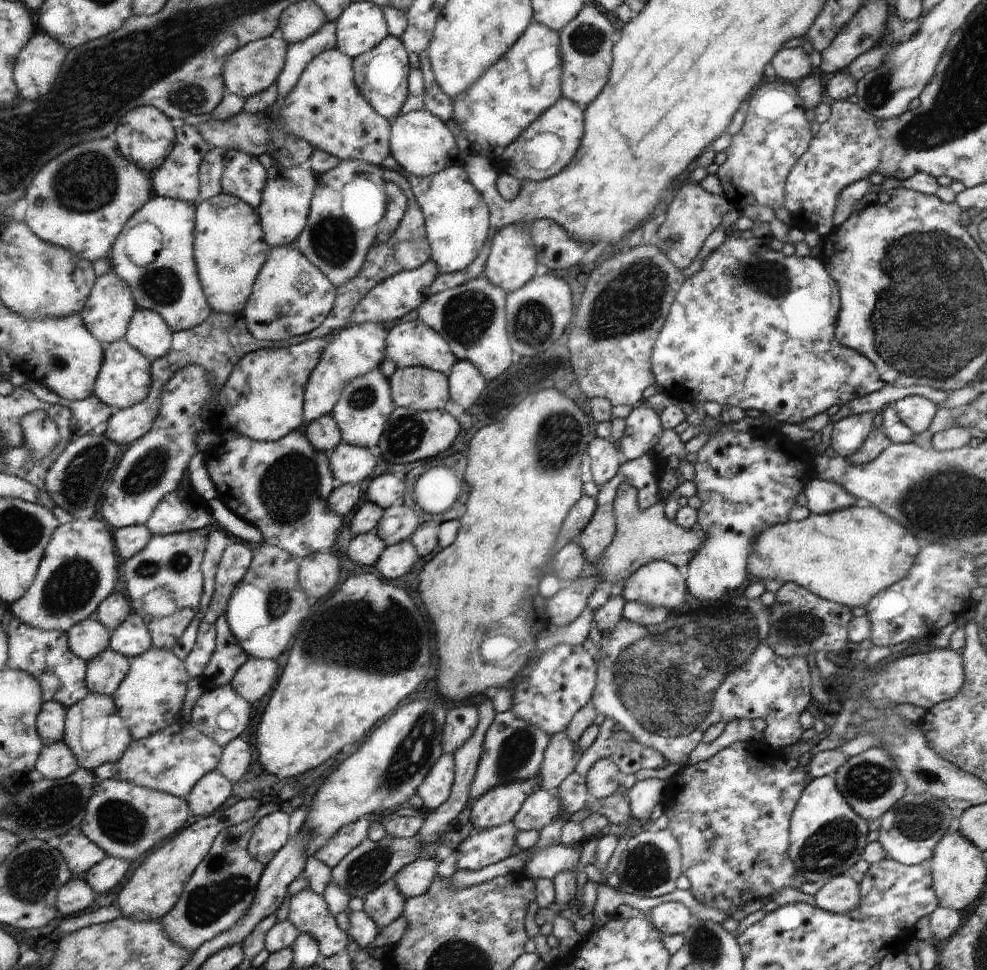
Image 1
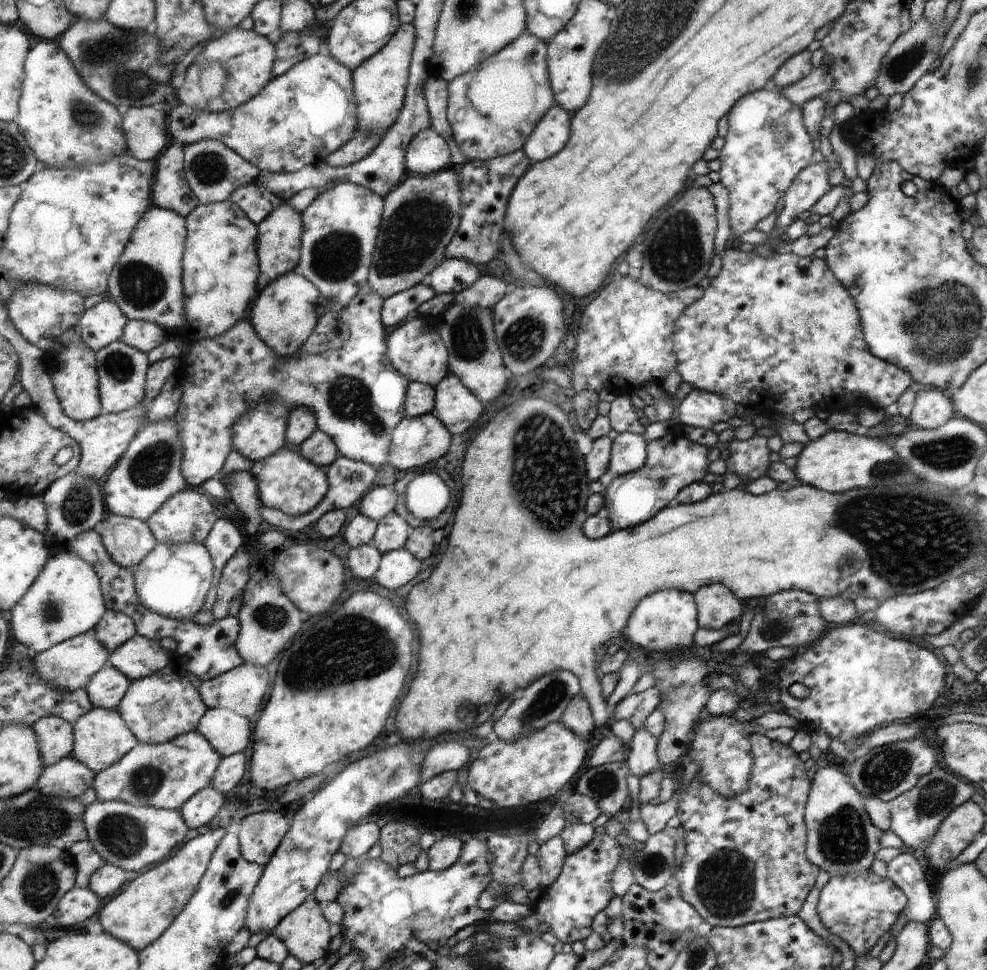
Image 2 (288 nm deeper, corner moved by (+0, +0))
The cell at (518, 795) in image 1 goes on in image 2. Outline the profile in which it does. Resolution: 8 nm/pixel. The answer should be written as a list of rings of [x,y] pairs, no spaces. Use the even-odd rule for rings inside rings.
[[[557,722],[525,736],[523,740],[515,740],[515,744],[503,740],[493,740],[487,744],[479,752],[479,758],[469,764],[469,788],[473,788],[483,804],[495,804],[501,810],[523,808],[555,796],[555,792],[579,770],[583,760],[583,738],[575,736]]]

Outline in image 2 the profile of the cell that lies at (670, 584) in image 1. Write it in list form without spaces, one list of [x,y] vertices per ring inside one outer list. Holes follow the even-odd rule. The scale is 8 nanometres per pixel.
[[[659,590],[637,602],[637,606],[633,608],[627,620],[627,630],[623,632],[623,636],[631,640],[635,648],[643,646],[645,650],[651,652],[659,652],[659,650],[685,652],[693,648],[693,638],[697,628],[699,628],[699,620],[697,620],[695,596],[681,590]]]

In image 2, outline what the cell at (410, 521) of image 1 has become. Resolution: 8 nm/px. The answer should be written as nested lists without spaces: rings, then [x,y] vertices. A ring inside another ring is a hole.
[[[393,512],[379,522],[379,530],[371,544],[375,548],[379,548],[385,556],[393,550],[405,550],[413,532],[415,532],[415,528],[411,528],[403,516]]]

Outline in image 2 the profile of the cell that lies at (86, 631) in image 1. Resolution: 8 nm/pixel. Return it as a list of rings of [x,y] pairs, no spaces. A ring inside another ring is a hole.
[[[95,632],[89,634],[81,634],[77,638],[67,640],[65,644],[59,644],[43,654],[39,654],[37,658],[37,666],[41,668],[39,672],[53,684],[57,684],[59,688],[67,688],[67,690],[81,690],[81,686],[89,686],[89,682],[105,668],[109,666],[111,660],[111,652],[99,642],[99,638],[95,636]]]

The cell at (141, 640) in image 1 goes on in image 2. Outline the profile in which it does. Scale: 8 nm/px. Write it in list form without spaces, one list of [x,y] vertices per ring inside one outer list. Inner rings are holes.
[[[139,634],[117,652],[111,652],[111,660],[109,660],[111,666],[119,668],[133,682],[149,678],[157,672],[163,672],[173,662],[175,662],[175,656],[165,652],[159,646],[159,642],[147,640]]]

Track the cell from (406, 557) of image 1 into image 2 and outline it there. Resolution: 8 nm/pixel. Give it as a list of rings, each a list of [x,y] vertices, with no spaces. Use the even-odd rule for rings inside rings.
[[[393,550],[383,556],[383,564],[375,576],[379,586],[385,586],[387,590],[399,590],[407,586],[421,570],[421,560],[405,550]]]

